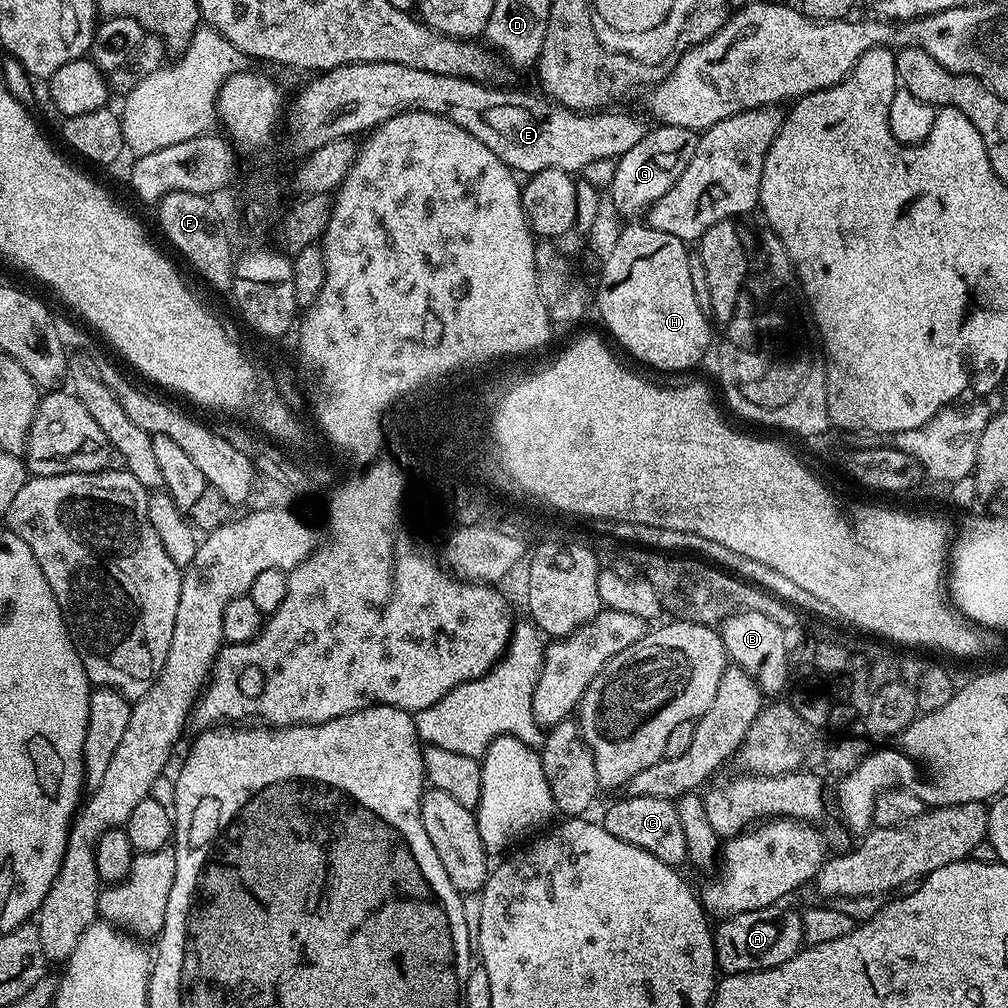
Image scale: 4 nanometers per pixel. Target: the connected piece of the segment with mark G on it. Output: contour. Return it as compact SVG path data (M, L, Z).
M661 123L649 130L642 142L637 142L630 150L626 150L626 154L619 156L610 197L621 217L643 217L652 204L658 202L658 198L662 198L662 194L666 194L670 186L674 186L682 170L690 166L690 158L694 158L697 139L697 133L690 128Z

